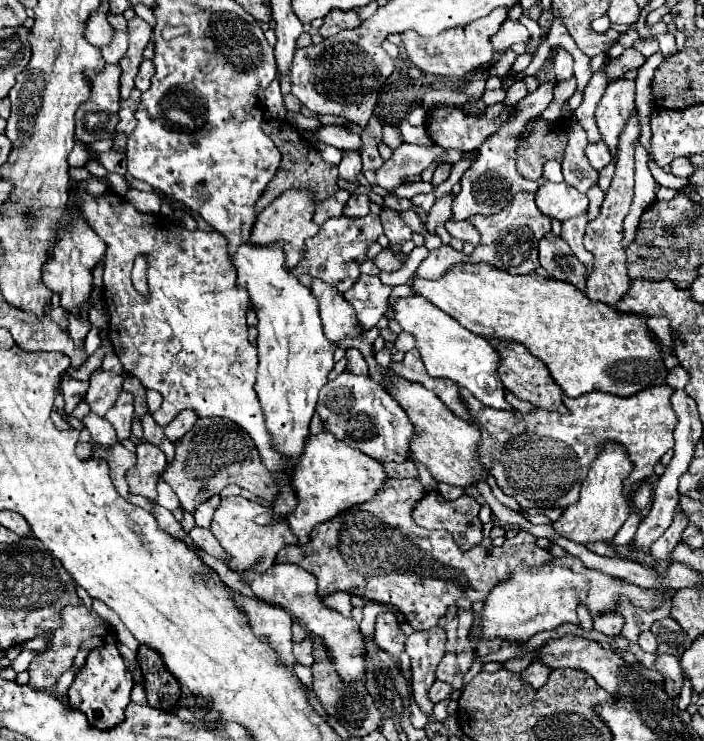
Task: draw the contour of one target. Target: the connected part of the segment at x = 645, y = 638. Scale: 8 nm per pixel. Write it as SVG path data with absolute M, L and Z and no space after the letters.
M651 631L642 632L639 636L638 644L645 652L657 653L657 641Z

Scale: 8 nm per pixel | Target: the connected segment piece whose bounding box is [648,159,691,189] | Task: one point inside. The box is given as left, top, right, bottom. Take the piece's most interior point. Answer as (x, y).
(668, 180)

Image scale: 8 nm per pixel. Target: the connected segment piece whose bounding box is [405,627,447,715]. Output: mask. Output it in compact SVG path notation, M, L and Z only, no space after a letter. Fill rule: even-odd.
M441 627L413 633L405 641L405 651L411 657L411 675L413 675L413 697L419 709L429 715L433 703L427 697L429 687L435 683L435 667L445 655L447 637ZM439 629L439 631L437 631Z

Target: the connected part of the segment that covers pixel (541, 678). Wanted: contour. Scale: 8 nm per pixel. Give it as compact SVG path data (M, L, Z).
M533 661L521 675L523 675L523 679L525 679L527 683L531 683L535 689L541 689L541 687L547 683L549 673L551 673L551 669L549 669L547 665L543 665L541 661Z

